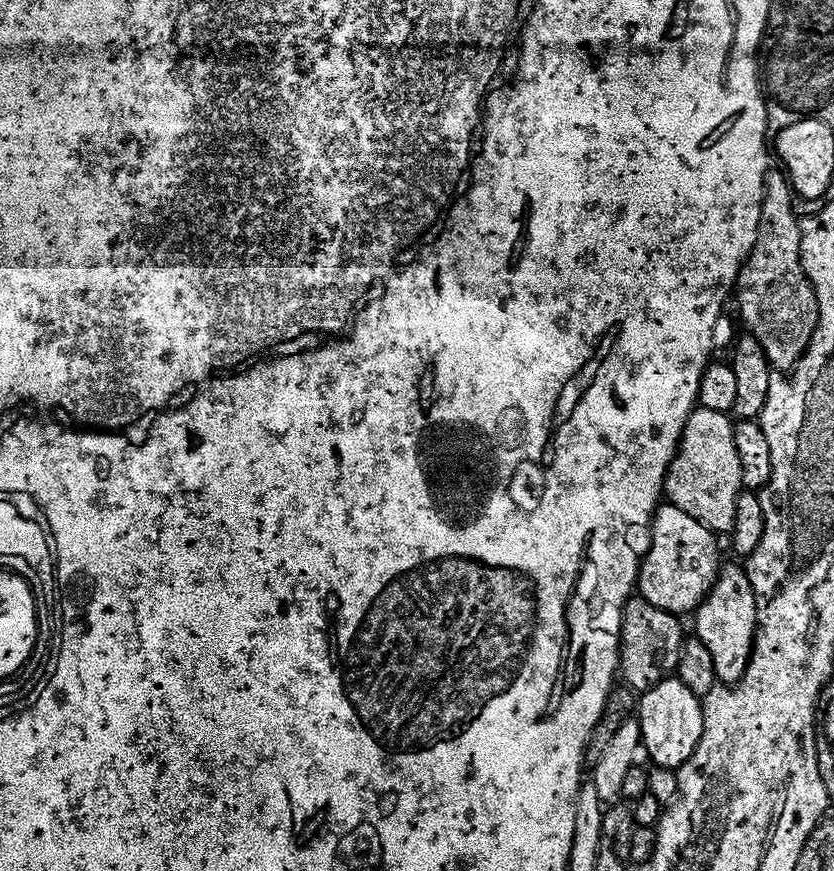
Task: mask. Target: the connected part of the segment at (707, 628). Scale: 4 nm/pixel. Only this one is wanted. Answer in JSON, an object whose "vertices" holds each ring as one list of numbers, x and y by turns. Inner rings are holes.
{"vertices":[[725,563,720,569,716,583,708,591,708,597,696,609,694,619,696,619,694,636,703,642,706,650,710,652,714,660,717,681,724,686,739,684,748,669,748,663,752,657,752,647,756,645,756,595,750,586,747,571,743,567,735,568,734,565]]}

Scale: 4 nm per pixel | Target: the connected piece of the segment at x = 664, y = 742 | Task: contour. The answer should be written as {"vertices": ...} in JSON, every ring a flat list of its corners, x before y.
{"vertices":[[673,678,663,680,658,686,654,686,649,692,639,697,640,729,644,739,642,748,653,761,657,768,670,768,678,770,698,750,698,742,702,742,702,730,704,729,704,705,701,697,694,695,680,681]]}

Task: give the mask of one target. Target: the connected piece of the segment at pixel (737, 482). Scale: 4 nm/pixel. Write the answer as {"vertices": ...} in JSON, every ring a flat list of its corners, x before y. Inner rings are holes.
{"vertices":[[697,407,686,422,680,448,668,471,668,481,664,483,667,503,690,514,690,518,717,534,733,531,735,512,744,488,742,458,738,458,738,445,734,443,736,430,732,419,729,413]]}

